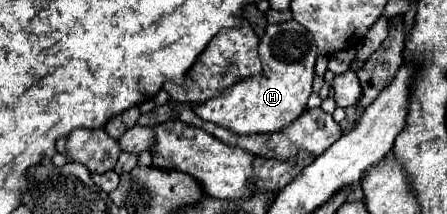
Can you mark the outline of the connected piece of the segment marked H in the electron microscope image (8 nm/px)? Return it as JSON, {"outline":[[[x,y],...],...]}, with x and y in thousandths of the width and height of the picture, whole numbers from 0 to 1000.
{"outline":[[[660,93],[597,121],[593,168],[579,196],[579,262],[588,290],[588,355],[539,374],[490,449],[441,486],[432,514],[450,561],[477,570],[526,626],[602,626],[642,598],[664,561],[696,449],[696,383],[705,355],[709,215],[700,168]]]}

